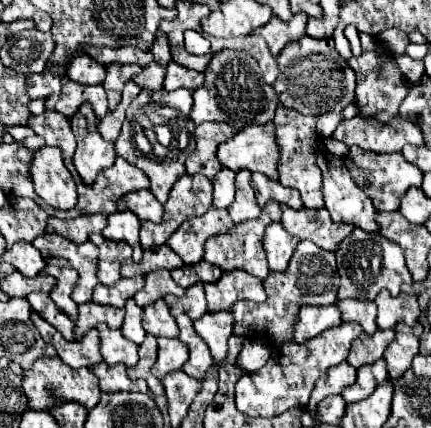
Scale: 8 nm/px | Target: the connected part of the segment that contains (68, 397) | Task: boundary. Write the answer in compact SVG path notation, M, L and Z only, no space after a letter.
M40 357L30 371L24 371L22 387L28 395L30 409L34 411L50 411L52 407L58 407L68 401L76 401L84 405L86 409L92 409L100 401L100 389L98 389L96 375L90 369L72 369L64 365L58 357Z

